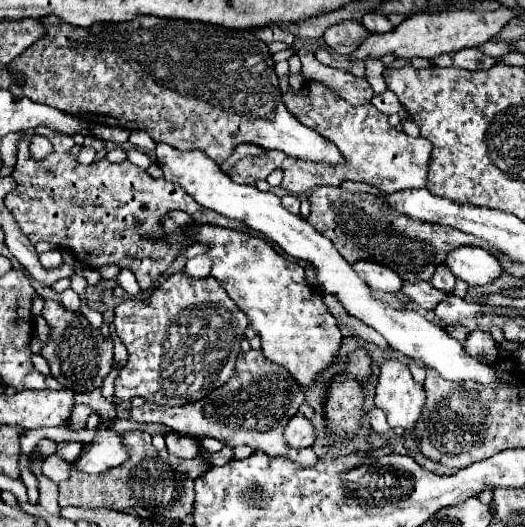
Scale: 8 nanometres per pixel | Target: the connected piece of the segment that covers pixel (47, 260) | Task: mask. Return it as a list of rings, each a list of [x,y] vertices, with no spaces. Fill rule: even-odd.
[[[59,248],[49,250],[49,252],[41,254],[39,258],[41,258],[41,264],[43,264],[45,268],[55,268],[55,266],[59,266],[59,264],[63,262],[63,258],[61,258],[61,250],[59,250]]]

